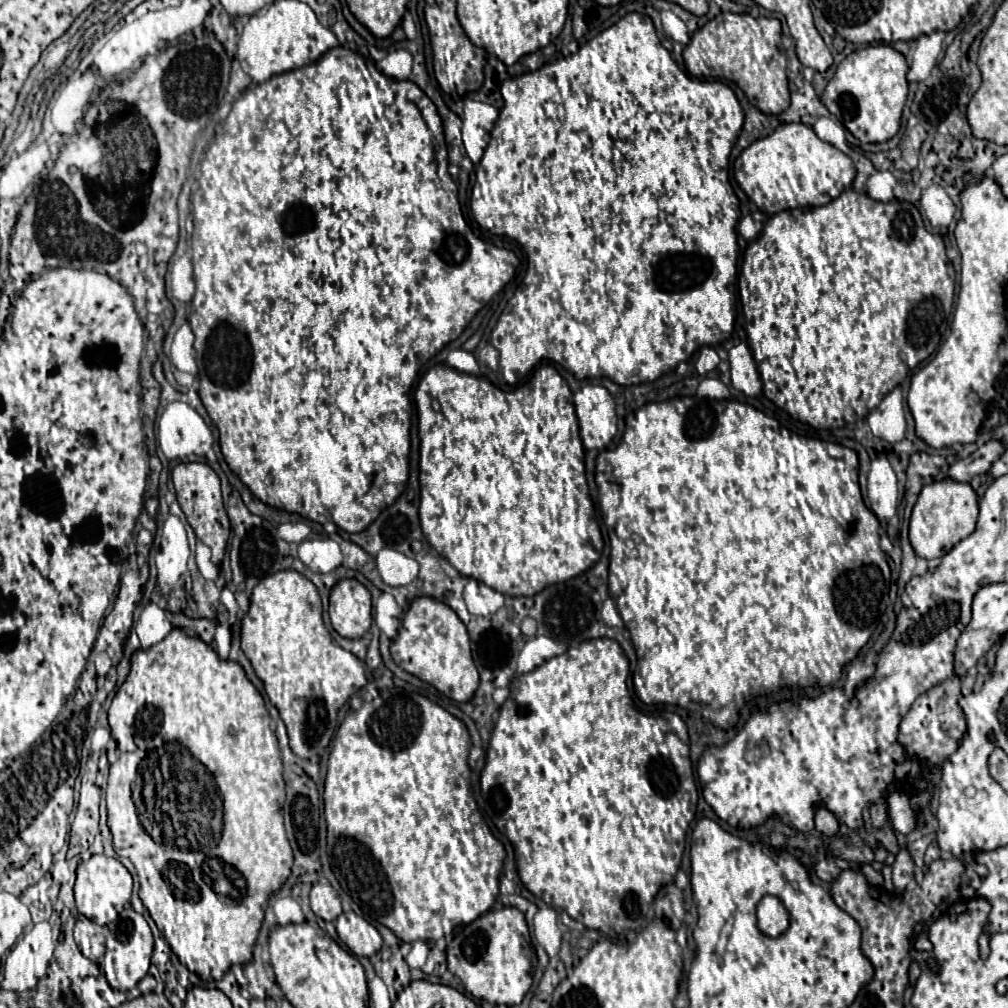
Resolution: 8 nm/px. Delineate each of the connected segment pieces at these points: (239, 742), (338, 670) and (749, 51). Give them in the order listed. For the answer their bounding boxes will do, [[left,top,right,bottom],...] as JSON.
[[107,628,293,982],[241,570,367,758],[683,12,790,116]]

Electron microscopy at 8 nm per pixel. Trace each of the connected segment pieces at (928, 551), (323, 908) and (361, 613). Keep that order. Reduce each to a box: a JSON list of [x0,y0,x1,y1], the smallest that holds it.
[[909,480,977,560],[311,882,341,922],[329,578,373,638]]

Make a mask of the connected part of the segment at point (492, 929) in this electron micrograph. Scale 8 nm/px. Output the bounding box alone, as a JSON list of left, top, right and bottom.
[447,906,533,1006]

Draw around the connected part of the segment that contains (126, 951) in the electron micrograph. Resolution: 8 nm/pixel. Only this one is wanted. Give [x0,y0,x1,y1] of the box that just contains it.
[103,904,153,990]

